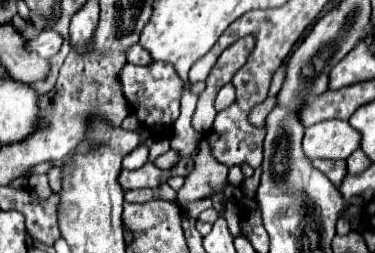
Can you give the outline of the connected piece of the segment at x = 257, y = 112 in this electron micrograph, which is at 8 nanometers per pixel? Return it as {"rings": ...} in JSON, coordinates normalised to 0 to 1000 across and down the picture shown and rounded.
{"rings":[[[728,379],[728,387],[712,387],[701,411],[685,411],[685,419],[675,419],[675,427],[669,427],[669,443],[664,443],[664,482],[669,482],[675,498],[707,490],[707,451],[712,451],[717,435],[728,435],[733,403],[739,403],[739,387]]]}

